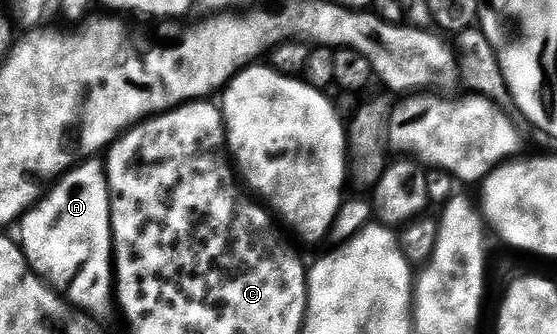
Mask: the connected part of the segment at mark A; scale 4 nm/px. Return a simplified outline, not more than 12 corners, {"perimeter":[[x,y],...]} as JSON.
{"perimeter":[[101,161],[71,166],[21,217],[29,266],[69,301],[112,290],[110,189]]}

